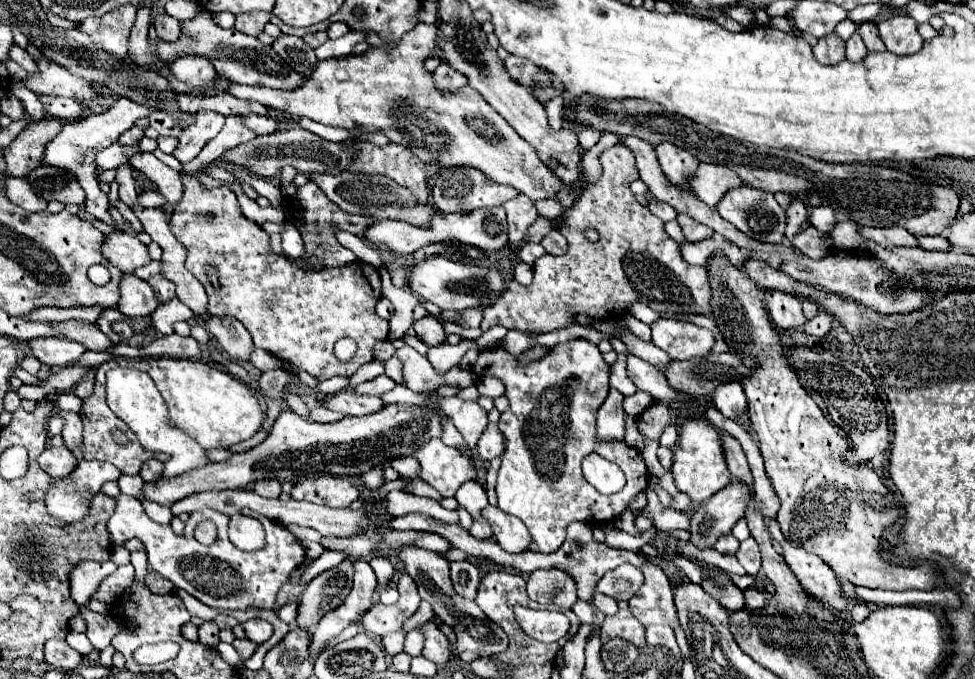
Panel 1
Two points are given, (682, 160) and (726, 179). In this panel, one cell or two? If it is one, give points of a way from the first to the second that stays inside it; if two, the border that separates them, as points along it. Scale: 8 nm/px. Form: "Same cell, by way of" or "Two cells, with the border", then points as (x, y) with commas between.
Two cells, with the border (690, 190), (688, 184), (690, 183), (691, 177), (695, 174), (698, 162)

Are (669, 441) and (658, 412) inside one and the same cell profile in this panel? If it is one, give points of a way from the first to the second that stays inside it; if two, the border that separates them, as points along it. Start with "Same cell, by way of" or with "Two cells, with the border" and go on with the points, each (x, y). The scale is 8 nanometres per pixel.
Two cells, with the border (658, 440), (661, 438), (661, 435), (663, 434), (665, 427), (674, 422)

